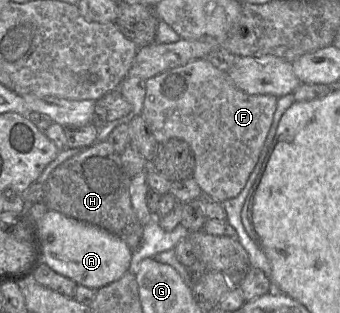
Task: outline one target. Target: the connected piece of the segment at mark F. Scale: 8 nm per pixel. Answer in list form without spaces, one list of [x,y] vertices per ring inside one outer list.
[[[202,58],[195,59],[179,67],[166,70],[156,76],[147,79],[146,95],[141,116],[158,143],[165,142],[171,138],[178,138],[186,141],[190,145],[195,157],[195,169],[192,178],[197,182],[203,193],[210,195],[219,202],[223,202],[227,199],[236,197],[244,188],[252,170],[258,161],[262,147],[269,132],[273,120],[273,115],[276,110],[277,100],[278,98],[274,95],[248,94],[238,89],[233,84],[226,71],[222,71],[216,68],[209,61]]]

